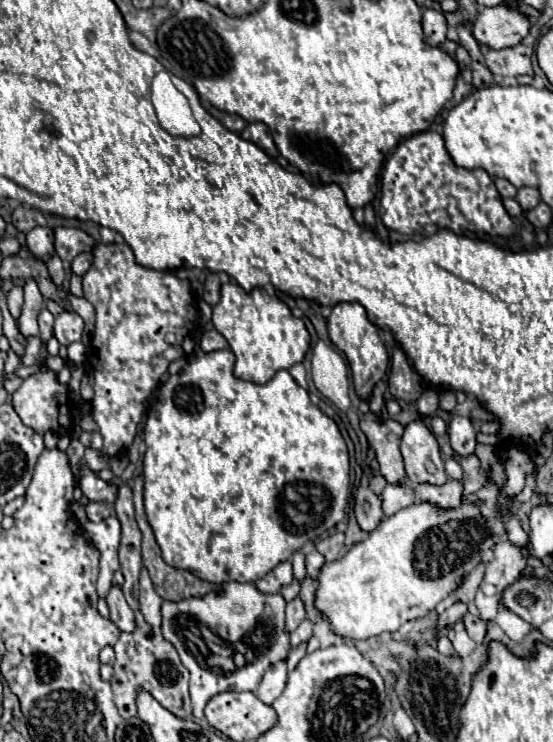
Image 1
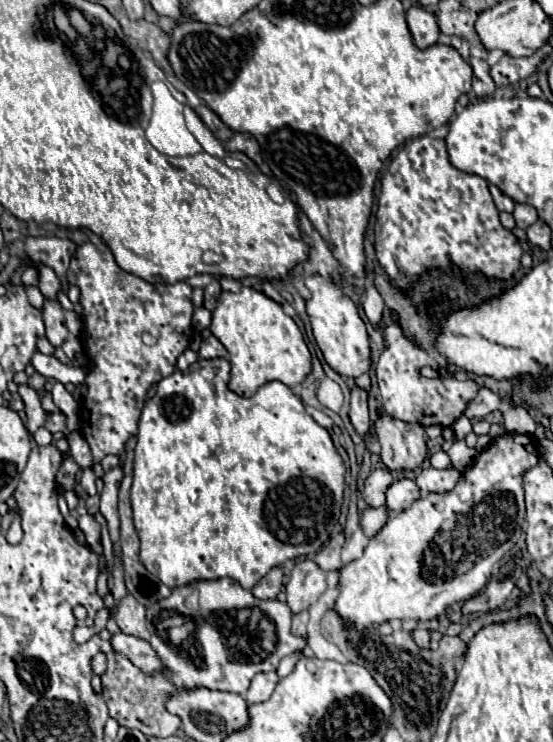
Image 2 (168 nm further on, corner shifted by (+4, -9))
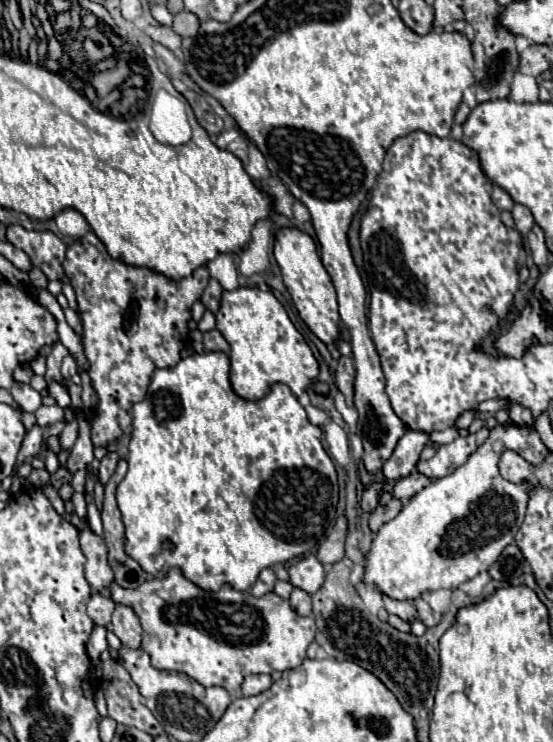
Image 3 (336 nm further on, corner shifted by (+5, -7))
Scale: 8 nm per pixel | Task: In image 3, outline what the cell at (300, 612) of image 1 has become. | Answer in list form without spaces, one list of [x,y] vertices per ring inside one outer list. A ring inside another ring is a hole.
[[[314,554],[304,556],[296,564],[292,564],[288,572],[290,572],[290,584],[306,590],[308,594],[314,594],[322,586],[324,576],[326,576],[324,566],[318,562]]]

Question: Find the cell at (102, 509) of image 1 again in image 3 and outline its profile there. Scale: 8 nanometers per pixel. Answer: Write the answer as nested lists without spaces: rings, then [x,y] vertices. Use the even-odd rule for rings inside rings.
[[[82,528],[80,548],[86,556],[84,572],[86,572],[86,580],[90,582],[92,590],[100,592],[104,586],[110,586],[114,582],[114,572],[108,564],[108,550],[104,546],[104,540],[92,534],[90,528]]]

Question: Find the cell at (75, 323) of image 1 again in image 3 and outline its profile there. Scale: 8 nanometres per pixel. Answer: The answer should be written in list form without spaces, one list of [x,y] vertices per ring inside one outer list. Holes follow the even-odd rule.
[[[66,356],[66,358],[62,360],[62,386],[64,386],[64,388],[68,388],[70,380],[72,380],[72,376],[74,376],[76,372],[78,372],[78,368],[76,368],[74,358],[72,358],[72,356]]]

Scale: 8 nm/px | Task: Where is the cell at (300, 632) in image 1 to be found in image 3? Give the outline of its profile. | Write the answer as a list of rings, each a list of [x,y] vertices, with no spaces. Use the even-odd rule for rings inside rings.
[[[294,588],[292,594],[290,594],[290,604],[300,616],[310,616],[312,614],[312,600],[310,600],[310,594],[306,594],[304,590]]]

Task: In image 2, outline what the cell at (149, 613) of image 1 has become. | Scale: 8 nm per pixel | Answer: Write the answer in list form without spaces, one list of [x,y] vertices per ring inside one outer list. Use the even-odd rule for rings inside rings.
[[[127,594],[121,602],[119,602],[119,610],[115,614],[117,626],[131,636],[149,640],[151,634],[147,632],[147,618],[145,618],[145,606],[139,604],[131,594]]]

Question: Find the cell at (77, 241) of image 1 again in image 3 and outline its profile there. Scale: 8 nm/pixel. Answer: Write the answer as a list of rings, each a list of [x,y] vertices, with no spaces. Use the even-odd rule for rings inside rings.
[[[12,224],[6,228],[6,238],[16,248],[22,248],[30,256],[32,264],[40,268],[48,280],[64,278],[62,262],[64,262],[66,246],[54,232],[50,230],[36,232],[36,230],[26,230],[18,224]]]

